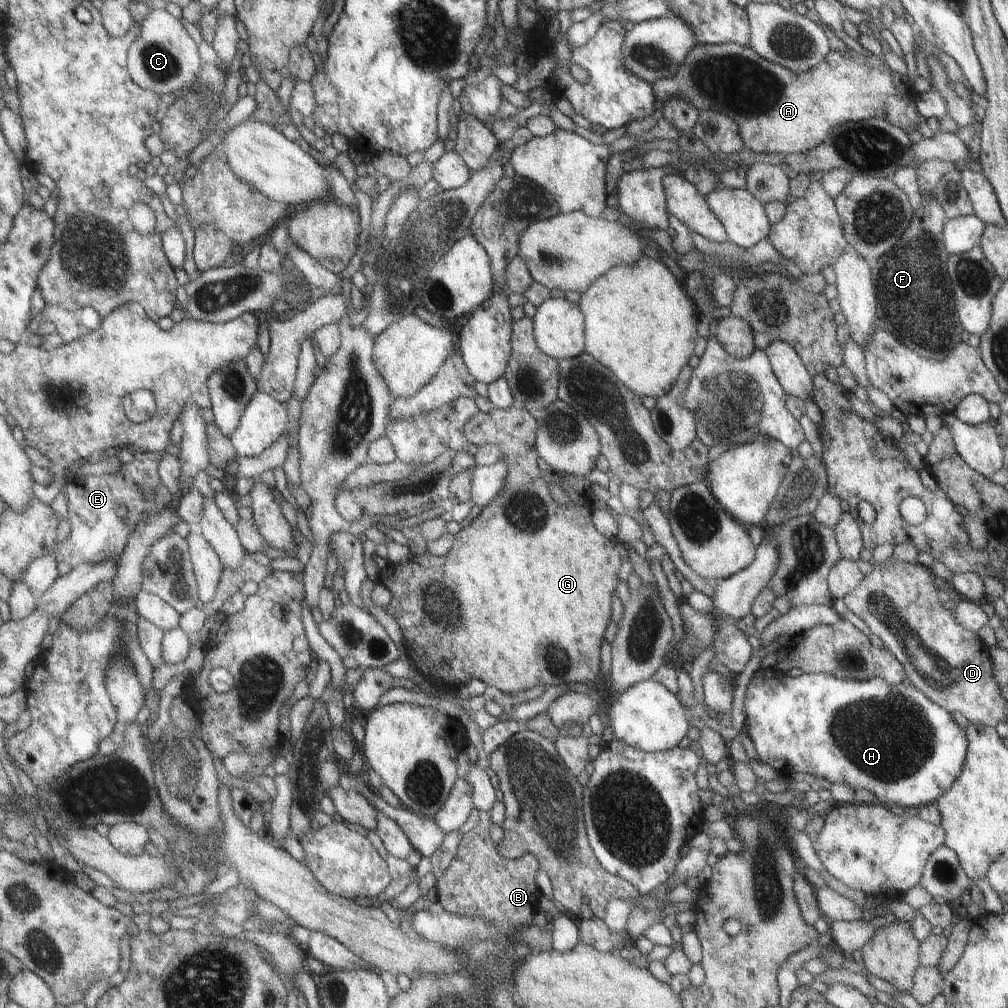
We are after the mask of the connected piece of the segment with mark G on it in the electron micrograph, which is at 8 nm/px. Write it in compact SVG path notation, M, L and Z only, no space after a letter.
M511 405L506 409L496 409L490 412L478 412L465 427L470 442L476 447L490 444L497 447L502 454L501 462L506 466L507 474L504 487L499 494L483 508L482 512L474 518L468 528L462 529L455 535L452 549L446 556L410 556L404 564L390 564L388 570L382 574L382 582L392 590L393 598L390 603L390 612L398 620L402 631L406 634L408 646L406 654L414 661L426 681L434 684L442 690L454 692L456 688L471 684L474 679L484 682L488 687L494 687L504 694L514 695L519 691L526 691L537 685L555 686L595 682L600 678L600 646L604 639L608 621L611 618L611 596L615 592L618 582L618 572L622 560L625 558L625 550L615 539L608 539L598 532L591 520L590 510L586 510L582 504L568 502L558 504L550 494L550 488L556 482L550 476L542 473L537 464L537 450L534 449L537 438L538 422L536 416L525 407Z

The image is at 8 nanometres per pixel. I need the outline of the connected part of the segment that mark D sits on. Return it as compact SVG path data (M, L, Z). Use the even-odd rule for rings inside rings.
M890 556L880 566L869 561L872 570L863 576L863 580L846 597L844 603L848 610L862 619L872 634L880 638L884 649L894 656L904 668L907 683L911 684L933 704L951 714L960 712L972 723L996 727L999 722L1006 721L1007 703L1001 696L1001 684L996 681L993 663L988 653L989 647L976 634L963 628L952 611L942 606L938 598L939 579L933 570L925 565L909 564Z

